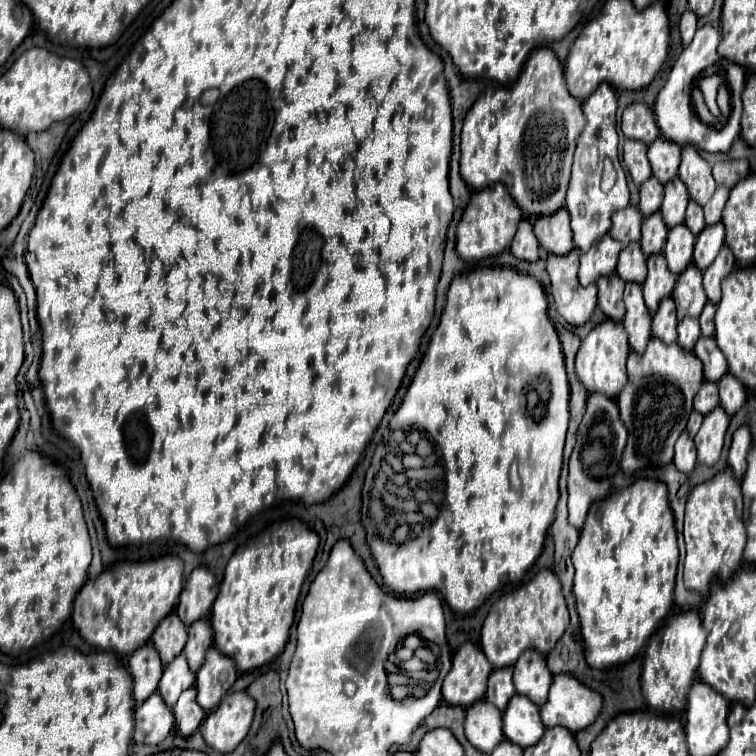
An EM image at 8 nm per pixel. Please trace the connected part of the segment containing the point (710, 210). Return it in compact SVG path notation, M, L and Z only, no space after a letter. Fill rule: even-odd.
M717 186L715 194L711 196L711 200L709 200L709 202L705 204L705 208L703 208L703 210L705 210L705 222L707 222L707 226L721 222L721 212L723 212L723 208L725 208L727 198L729 198L729 190L723 188L723 186Z

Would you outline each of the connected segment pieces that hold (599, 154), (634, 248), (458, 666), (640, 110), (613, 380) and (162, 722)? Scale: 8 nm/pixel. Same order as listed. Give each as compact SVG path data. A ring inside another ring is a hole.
M601 84L589 100L583 102L583 112L587 118L585 130L577 142L575 150L575 162L573 162L573 174L567 190L565 208L571 214L571 230L577 242L577 248L581 252L589 250L593 242L601 240L609 228L611 228L611 216L617 210L623 210L629 206L629 188L623 174L623 168L617 158L617 126L615 126L615 114L617 114L617 94L609 84ZM605 158L613 160L617 182L609 192L601 190L601 172Z
M631 242L629 246L623 248L621 256L619 256L619 264L617 264L617 276L625 282L637 282L643 284L645 282L645 254L641 250L641 246L637 242Z
M465 642L453 656L453 666L443 682L443 698L449 706L467 708L485 698L487 678L493 666L481 650Z
M631 104L623 112L621 130L625 138L639 140L643 144L651 144L657 134L657 122L653 122L653 110L645 104Z
M605 320L599 326L595 326L589 336L581 342L581 348L577 352L575 358L575 370L577 376L581 380L581 384L585 386L587 392L599 392L605 394L607 398L615 400L617 394L625 388L627 384L627 370L625 370L625 362L629 356L631 348L627 342L627 334L621 322L613 322L613 320Z
M153 694L153 698L147 698L135 710L133 740L137 744L155 746L167 738L167 734L173 728L173 722L175 722L173 712L165 706L163 698L159 694Z

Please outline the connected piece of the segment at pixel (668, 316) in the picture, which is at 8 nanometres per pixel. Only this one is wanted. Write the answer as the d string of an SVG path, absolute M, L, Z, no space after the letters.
M665 298L661 302L657 314L653 316L651 332L655 338L661 338L665 344L673 344L677 340L677 316L675 316L675 302Z

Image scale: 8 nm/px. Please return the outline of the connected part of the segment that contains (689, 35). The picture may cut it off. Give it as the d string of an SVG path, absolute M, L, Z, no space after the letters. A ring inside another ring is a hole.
M691 10L683 12L681 22L679 22L679 34L681 34L683 46L687 46L687 44L693 40L695 30L697 30L697 16L695 16Z

